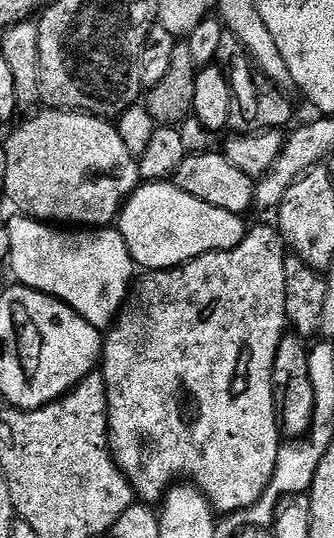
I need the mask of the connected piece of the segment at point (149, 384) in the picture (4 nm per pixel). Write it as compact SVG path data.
M256 227L245 234L244 239L238 246L229 251L211 251L209 255L203 255L197 259L192 259L182 267L173 267L170 271L154 271L145 274L145 279L137 278L130 294L124 300L123 307L120 308L119 315L116 316L110 330L102 339L102 374L106 381L106 397L108 398L108 446L112 448L112 460L116 462L120 472L128 478L128 484L132 486L135 498L145 505L156 505L163 500L168 493L168 488L177 481L190 477L191 482L203 491L209 503L212 504L212 510L216 513L227 513L231 511L246 510L252 507L260 498L263 497L264 490L270 485L271 478L275 473L275 462L278 461L278 453L282 446L282 436L280 426L276 420L276 406L274 405L274 393L272 392L272 374L274 373L274 357L278 353L278 345L283 341L288 327L288 318L286 317L286 269L284 260L286 258L286 244L277 228Z

